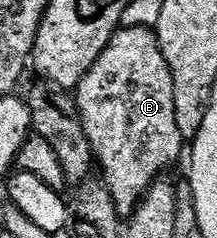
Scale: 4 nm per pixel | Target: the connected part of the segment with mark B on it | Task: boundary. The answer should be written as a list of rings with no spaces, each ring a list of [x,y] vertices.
[[[127,26],[119,27],[114,36],[108,42],[108,46],[102,52],[98,61],[92,66],[92,70],[88,70],[88,74],[84,74],[84,78],[76,89],[76,99],[78,102],[78,116],[82,120],[84,126],[84,134],[88,134],[88,142],[90,149],[94,152],[94,158],[97,167],[102,168],[101,183],[106,185],[106,189],[112,194],[112,202],[118,207],[119,217],[126,218],[131,215],[138,204],[142,201],[142,197],[154,185],[154,181],[159,179],[166,171],[177,162],[178,159],[183,159],[184,141],[180,134],[180,126],[176,126],[176,98],[174,97],[174,83],[172,82],[172,70],[168,66],[168,62],[164,58],[164,54],[158,45],[157,35],[153,31],[150,32],[146,28],[126,28]]]

